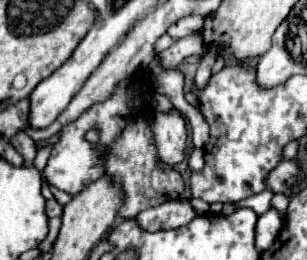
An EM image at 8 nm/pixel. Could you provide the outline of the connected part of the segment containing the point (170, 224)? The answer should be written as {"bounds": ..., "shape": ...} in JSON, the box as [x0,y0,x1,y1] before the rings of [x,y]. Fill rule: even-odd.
{"bounds":[136,199,198,231],"shape":[[[176,199],[142,211],[136,217],[136,221],[146,231],[158,231],[158,229],[176,229],[182,225],[188,225],[188,221],[192,221],[194,217],[198,217],[198,213],[190,205],[190,201]]]}

